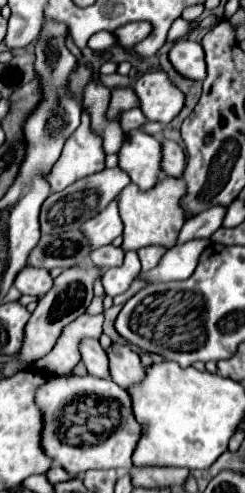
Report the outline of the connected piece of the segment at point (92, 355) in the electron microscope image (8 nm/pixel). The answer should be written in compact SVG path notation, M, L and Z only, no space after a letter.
M83 340L81 342L81 360L83 360L89 374L103 378L103 380L111 378L107 352L101 348L101 344L97 340Z

